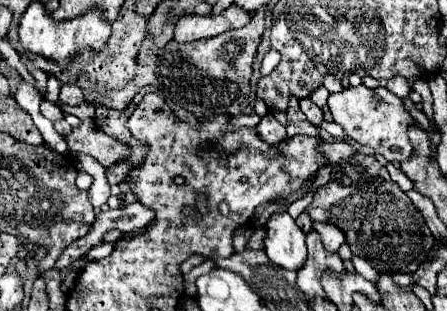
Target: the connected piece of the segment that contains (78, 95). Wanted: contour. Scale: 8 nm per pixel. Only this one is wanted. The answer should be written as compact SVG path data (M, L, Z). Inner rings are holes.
M63 84L60 89L59 100L70 106L78 106L85 102L83 92L76 84Z

